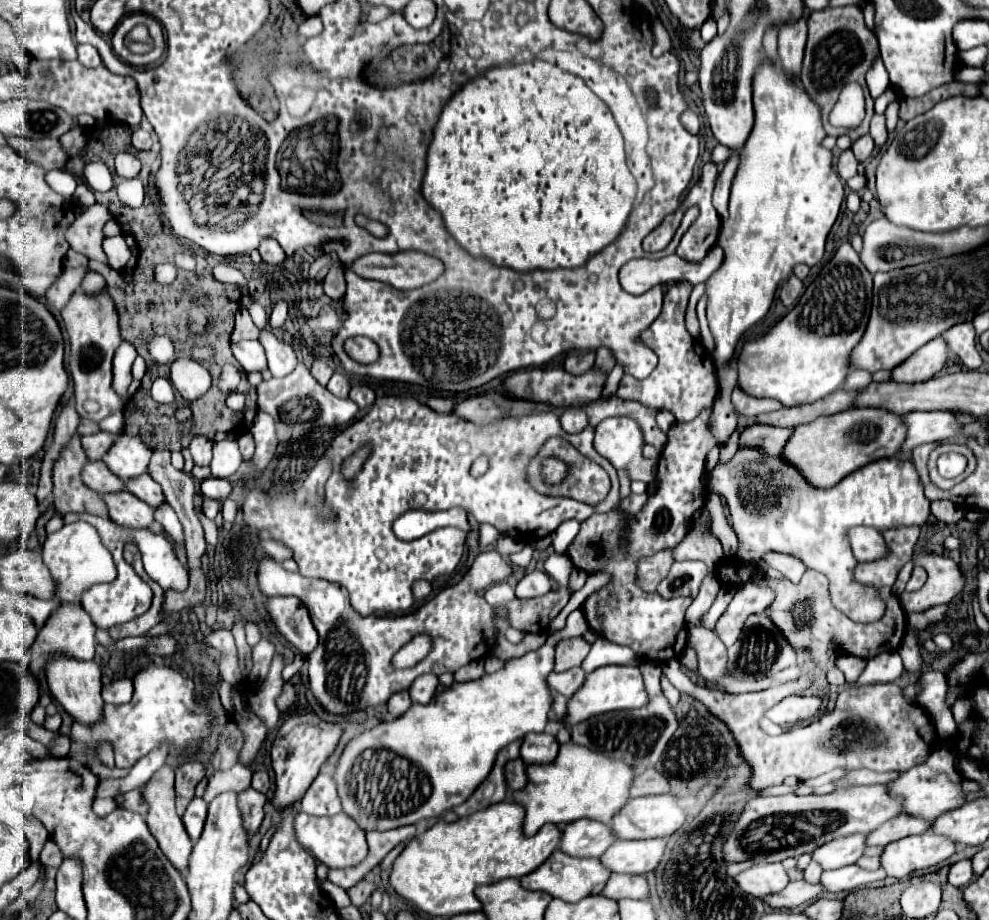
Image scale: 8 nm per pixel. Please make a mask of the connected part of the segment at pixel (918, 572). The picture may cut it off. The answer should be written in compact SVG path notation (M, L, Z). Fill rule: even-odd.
M914 567L914 573L910 577L910 581L906 583L906 591L918 591L922 585L924 585L924 567Z

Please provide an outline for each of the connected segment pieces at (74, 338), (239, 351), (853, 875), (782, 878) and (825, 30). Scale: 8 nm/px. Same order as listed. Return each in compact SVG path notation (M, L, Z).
M76 291L68 305L62 309L60 317L70 341L68 369L74 381L76 411L80 413L80 417L100 423L112 411L122 407L122 401L112 387L112 355L122 343L114 301L106 291L96 297L88 297L82 291Z
M260 341L232 343L232 353L244 367L244 371L262 371L266 367L266 355Z
M848 865L848 867L842 867L842 869L822 873L822 885L832 893L854 891L862 885L868 885L868 883L880 881L880 879L886 879L884 871L880 871L880 867L876 871L866 871L858 865Z
M764 863L764 865L754 865L740 875L736 875L736 883L746 891L748 895L754 897L764 897L772 895L776 891L782 891L788 885L788 875L782 863Z
M858 5L826 7L826 9L822 9L822 11L812 11L812 15L808 17L808 43L806 43L804 63L802 63L802 71L800 71L800 81L802 81L804 89L806 89L806 93L808 93L816 103L820 103L824 123L828 123L828 111L836 105L838 93L840 93L840 89L842 89L846 83L856 81L856 83L866 85L864 75L866 75L866 71L868 71L868 67L870 67L870 63L872 63L876 51L878 51L876 35L866 29L864 17L862 17L862 9L860 9Z

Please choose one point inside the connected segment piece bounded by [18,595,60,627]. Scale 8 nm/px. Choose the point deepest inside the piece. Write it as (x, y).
(39, 610)

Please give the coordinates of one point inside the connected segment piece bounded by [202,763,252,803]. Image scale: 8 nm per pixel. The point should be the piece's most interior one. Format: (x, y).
(237, 778)

